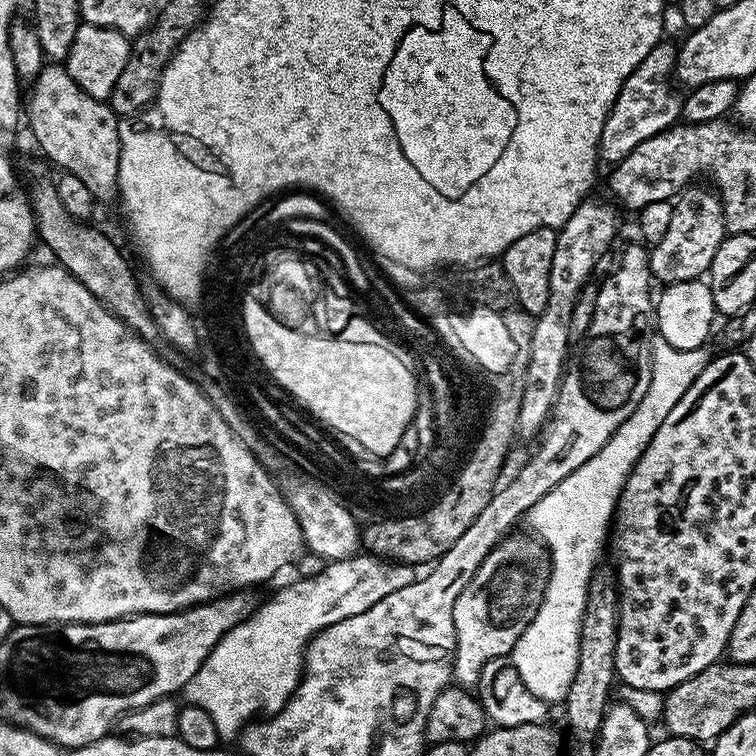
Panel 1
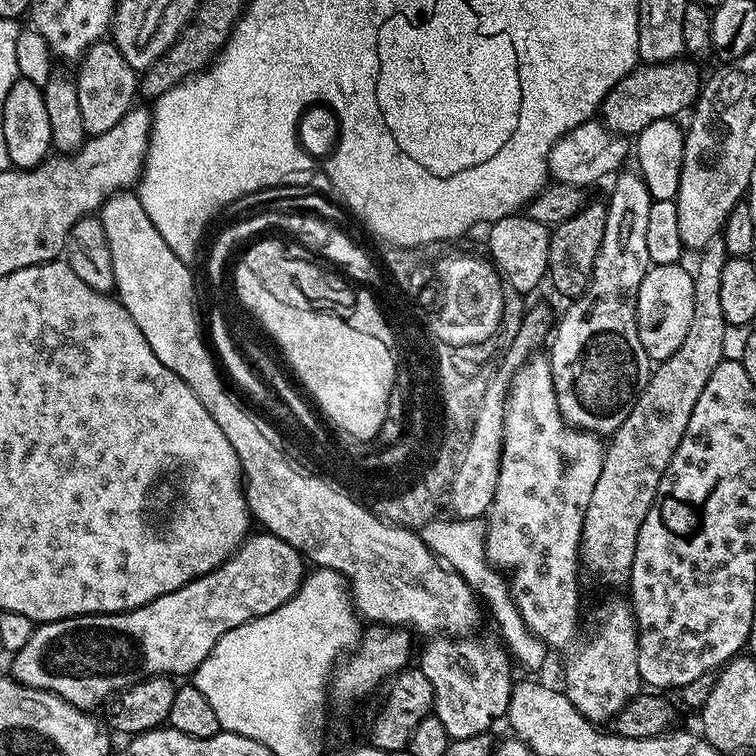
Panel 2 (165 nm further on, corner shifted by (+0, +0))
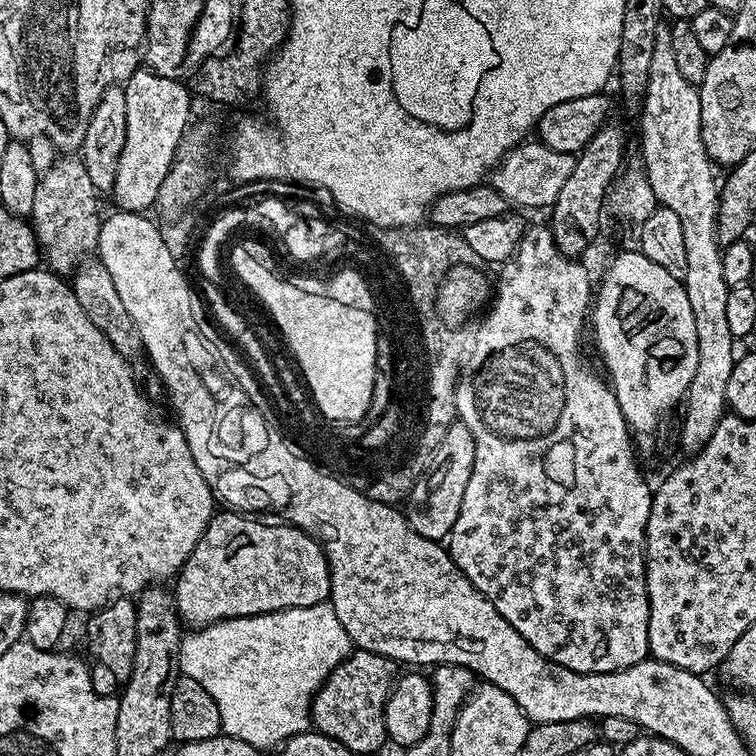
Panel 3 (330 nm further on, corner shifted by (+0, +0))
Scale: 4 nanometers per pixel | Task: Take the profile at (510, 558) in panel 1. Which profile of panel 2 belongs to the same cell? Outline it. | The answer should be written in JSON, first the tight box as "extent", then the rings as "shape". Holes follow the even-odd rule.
{"extent":[418,635,514,741],"shape":[[[439,635],[425,643],[428,645],[420,660],[418,656],[422,674],[426,674],[426,678],[430,678],[430,686],[434,686],[434,714],[438,722],[446,726],[449,741],[483,736],[492,730],[488,728],[494,727],[499,720],[501,723],[508,715],[514,683],[513,661],[499,643],[487,644],[484,640],[472,639],[476,638]]]}

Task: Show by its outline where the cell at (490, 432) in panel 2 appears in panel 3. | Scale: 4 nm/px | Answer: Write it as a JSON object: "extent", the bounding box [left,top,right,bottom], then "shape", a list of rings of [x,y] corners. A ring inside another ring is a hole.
{"extent":[406,422,474,541],"shape":[[[455,422],[446,431],[442,446],[432,456],[426,475],[421,483],[414,486],[406,501],[408,524],[422,538],[443,541],[452,532],[454,522],[458,522],[458,510],[462,510],[462,494],[466,494],[466,482],[474,466],[474,438],[465,424]]]}

